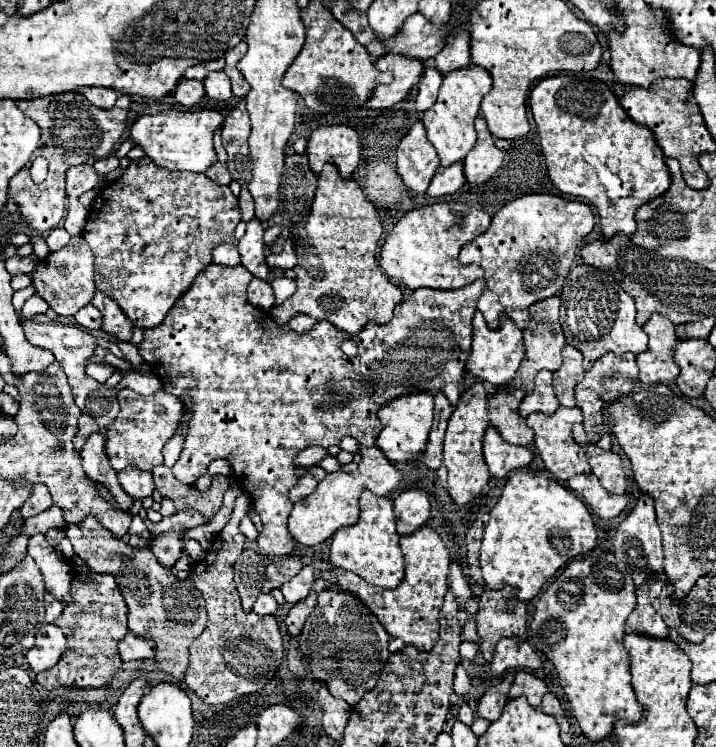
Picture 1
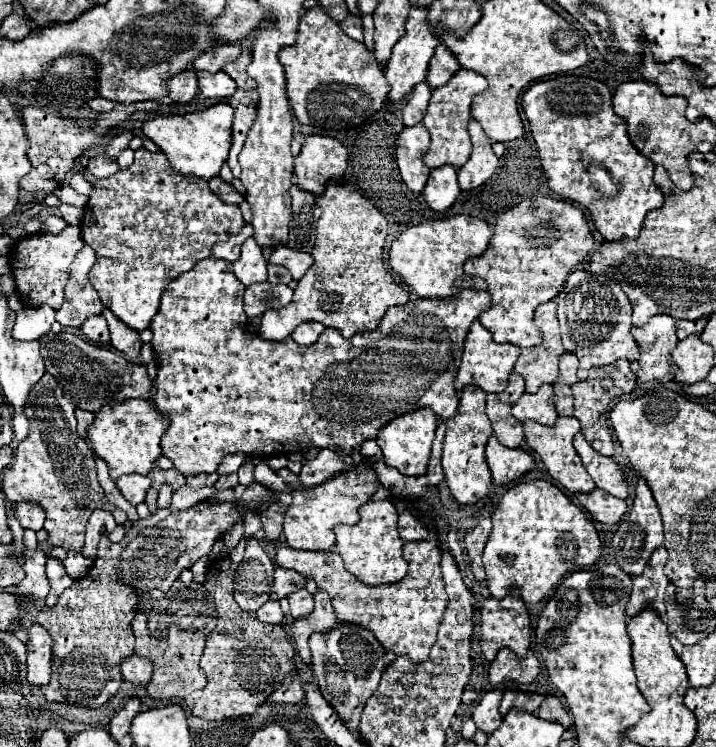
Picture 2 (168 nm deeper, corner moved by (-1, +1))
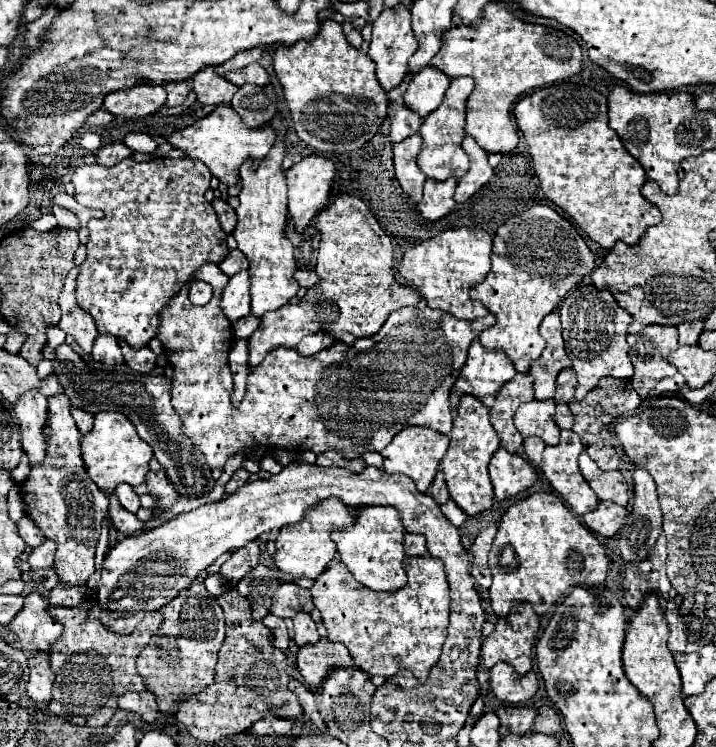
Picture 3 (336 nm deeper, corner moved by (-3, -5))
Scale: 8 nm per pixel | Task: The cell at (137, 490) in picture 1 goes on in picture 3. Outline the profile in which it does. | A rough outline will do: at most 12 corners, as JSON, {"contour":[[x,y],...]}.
{"contour":[[127,484],[113,490],[119,504],[129,510],[139,510],[139,496]]}

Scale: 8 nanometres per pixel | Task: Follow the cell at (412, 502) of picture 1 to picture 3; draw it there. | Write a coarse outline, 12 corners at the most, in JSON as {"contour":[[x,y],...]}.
{"contour":[[405,534],[405,554],[425,556],[425,536]]}

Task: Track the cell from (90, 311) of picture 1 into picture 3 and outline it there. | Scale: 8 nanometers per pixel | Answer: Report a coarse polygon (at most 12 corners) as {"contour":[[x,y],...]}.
{"contour":[[97,336],[91,356],[103,364],[125,362],[117,338]]}

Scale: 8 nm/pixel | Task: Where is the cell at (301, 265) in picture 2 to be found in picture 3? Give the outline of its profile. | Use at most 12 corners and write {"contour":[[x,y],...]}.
{"contour":[[297,270],[295,280],[303,288],[319,282],[313,270]]}

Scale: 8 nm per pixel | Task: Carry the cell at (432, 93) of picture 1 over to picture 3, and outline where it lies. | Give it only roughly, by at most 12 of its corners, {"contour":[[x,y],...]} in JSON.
{"contour":[[407,106],[391,118],[389,138],[401,142],[419,132],[421,120]]}

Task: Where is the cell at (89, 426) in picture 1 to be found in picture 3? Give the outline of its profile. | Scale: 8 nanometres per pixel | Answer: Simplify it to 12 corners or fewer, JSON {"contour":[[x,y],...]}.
{"contour":[[71,408],[79,432],[87,434],[93,426],[93,414]]}

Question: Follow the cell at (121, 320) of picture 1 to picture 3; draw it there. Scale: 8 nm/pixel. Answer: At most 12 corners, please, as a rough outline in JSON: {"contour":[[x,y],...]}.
{"contour":[[123,340],[119,346],[125,364],[139,372],[151,374],[157,354],[147,346],[135,350]]}

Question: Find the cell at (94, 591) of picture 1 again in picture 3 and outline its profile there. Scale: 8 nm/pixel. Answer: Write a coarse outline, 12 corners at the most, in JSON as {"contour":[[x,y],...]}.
{"contour":[[99,606],[51,608],[49,710],[105,726],[121,694],[145,690],[135,660],[161,628],[149,612],[129,636]]}

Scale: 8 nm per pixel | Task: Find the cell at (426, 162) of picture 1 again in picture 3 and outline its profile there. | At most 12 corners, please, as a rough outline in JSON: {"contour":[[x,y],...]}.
{"contour":[[421,136],[393,146],[395,178],[421,202],[427,176],[417,166]]}

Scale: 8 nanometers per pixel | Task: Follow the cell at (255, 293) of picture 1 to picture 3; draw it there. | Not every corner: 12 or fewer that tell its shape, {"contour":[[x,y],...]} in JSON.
{"contour":[[249,314],[233,322],[235,340],[247,340],[257,328],[259,320]]}

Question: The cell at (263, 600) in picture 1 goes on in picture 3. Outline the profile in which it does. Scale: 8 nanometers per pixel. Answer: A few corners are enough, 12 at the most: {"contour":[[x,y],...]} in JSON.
{"contour":[[267,614],[263,624],[271,630],[273,644],[281,652],[289,646],[287,626],[281,618]]}

